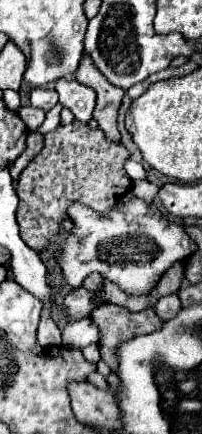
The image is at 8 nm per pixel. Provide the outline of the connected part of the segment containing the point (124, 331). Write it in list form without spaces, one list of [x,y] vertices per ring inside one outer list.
[[[101,301],[95,303],[91,309],[91,321],[99,327],[99,349],[101,359],[111,367],[113,373],[119,373],[119,357],[117,347],[137,335],[153,333],[163,327],[163,321],[155,313],[155,309],[145,309],[139,313],[133,313],[125,307]]]

